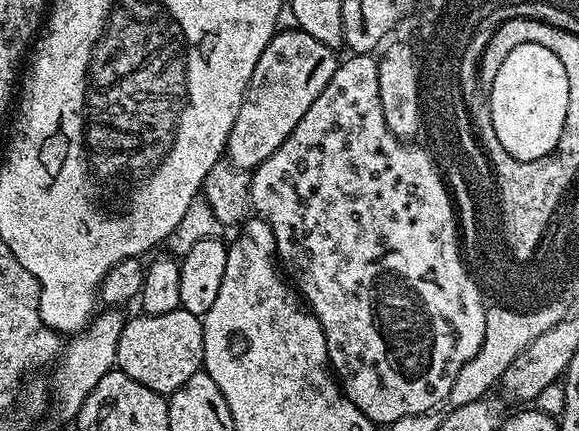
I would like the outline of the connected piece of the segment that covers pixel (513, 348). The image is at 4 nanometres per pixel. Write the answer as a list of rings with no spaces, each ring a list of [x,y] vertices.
[[[548,310],[540,315],[532,315],[529,319],[508,315],[505,311],[493,311],[491,315],[485,315],[483,345],[479,345],[479,353],[475,353],[475,357],[471,357],[471,361],[467,361],[463,369],[459,369],[459,377],[455,377],[455,385],[451,385],[451,393],[447,393],[444,406],[452,409],[486,398],[492,392],[489,390],[492,387],[494,390],[500,384],[501,374],[505,372],[507,365],[511,365],[511,361],[515,361],[515,357],[519,357],[519,353],[527,349],[527,345],[531,345],[535,337],[539,337],[539,333],[551,329],[557,323],[555,311]]]

